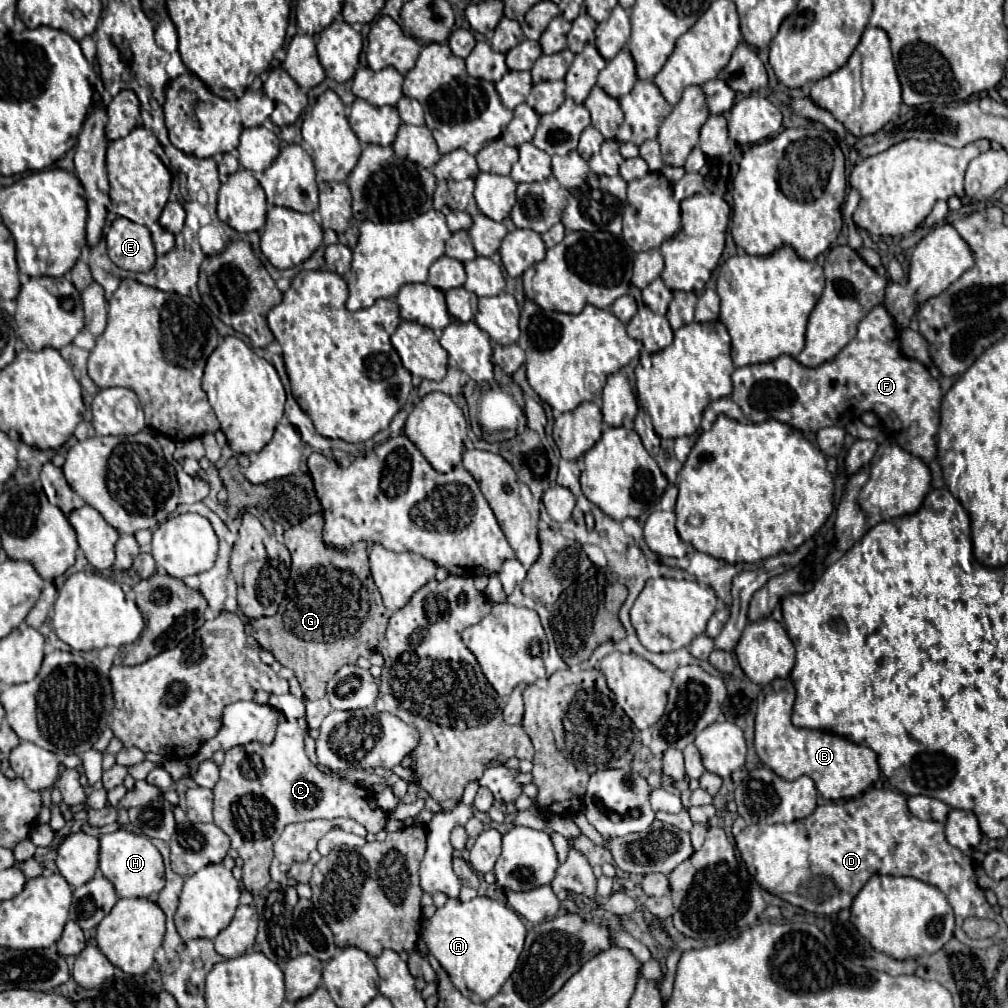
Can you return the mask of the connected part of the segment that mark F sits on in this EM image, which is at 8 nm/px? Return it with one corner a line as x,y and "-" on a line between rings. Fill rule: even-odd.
875,306
861,322
857,336
849,346
845,346
835,360
825,362
817,368
805,368
791,356
779,356
765,364
743,366
733,372
733,394
731,398
741,406
745,418
749,422
763,422
775,418
785,422
801,432
811,430
817,432
827,426
845,426
849,420
859,418
863,412
871,410
879,416
887,430
905,436
905,440
895,440
905,452
921,458
929,464
937,454
937,430
939,430
939,406
941,406
941,388
935,378
927,372
927,368
917,362
909,360
899,352
899,334
893,326
893,318
889,318
885,306

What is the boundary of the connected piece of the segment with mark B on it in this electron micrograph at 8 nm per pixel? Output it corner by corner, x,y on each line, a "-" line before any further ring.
789,678
773,680
771,684
763,686
759,694
759,708
755,718
755,750
765,766
769,766
777,776
785,780
809,776
815,782
821,796
829,800
853,798
879,780
881,770
877,754
871,748
859,746
839,734
793,726
793,704
795,688

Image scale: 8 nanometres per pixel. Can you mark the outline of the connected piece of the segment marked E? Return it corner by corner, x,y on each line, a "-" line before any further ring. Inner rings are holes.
117,218
107,236
107,254
123,270
149,272
155,264
155,248
151,232
127,218

